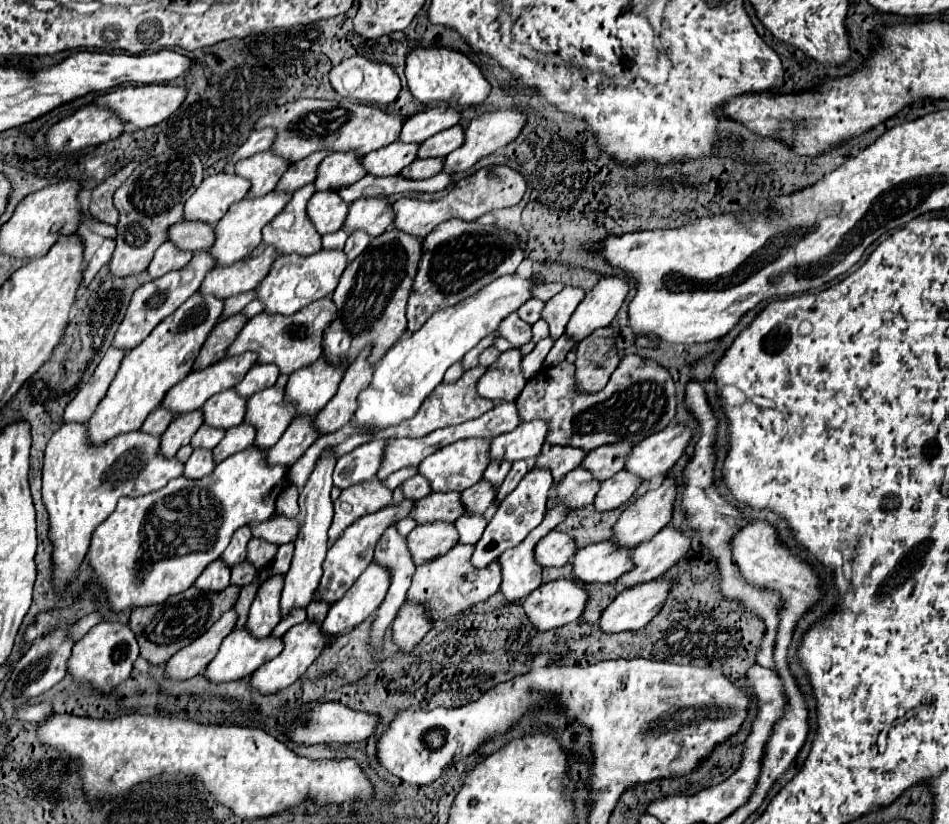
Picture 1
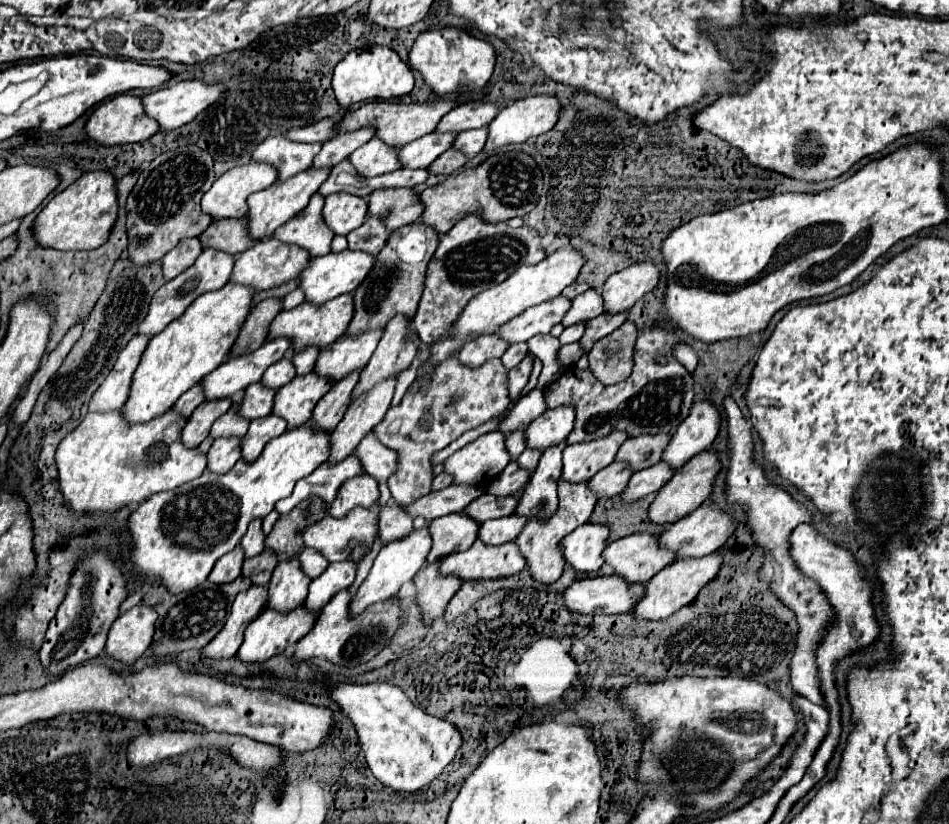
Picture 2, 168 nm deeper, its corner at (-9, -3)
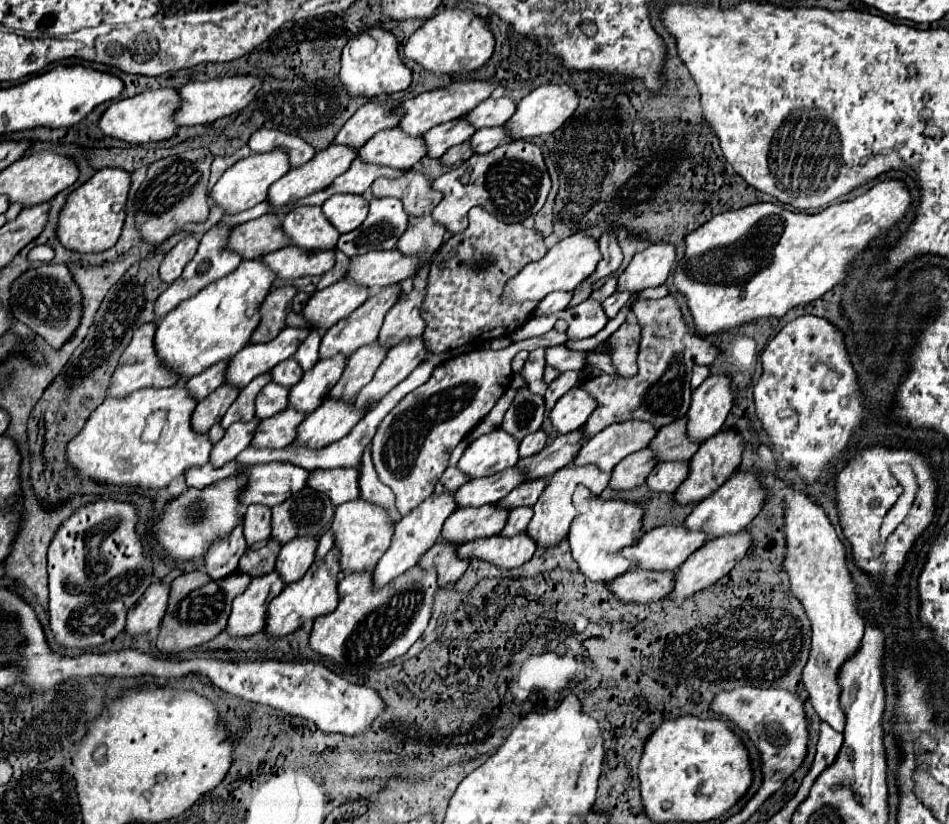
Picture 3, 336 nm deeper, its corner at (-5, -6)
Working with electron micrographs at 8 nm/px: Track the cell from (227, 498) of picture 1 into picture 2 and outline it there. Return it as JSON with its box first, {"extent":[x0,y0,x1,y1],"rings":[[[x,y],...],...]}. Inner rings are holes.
{"extent":[129,422,331,594],"rings":[[[311,422],[287,430],[283,436],[271,440],[261,456],[253,462],[245,462],[243,458],[237,460],[237,464],[227,474],[211,474],[203,472],[193,482],[187,482],[179,488],[159,492],[151,496],[147,502],[143,502],[129,518],[129,530],[135,542],[135,550],[131,554],[131,562],[137,566],[137,572],[141,576],[149,576],[169,588],[171,594],[187,592],[197,588],[201,582],[207,580],[209,572],[213,570],[215,562],[231,552],[243,538],[247,524],[257,516],[267,516],[275,502],[281,498],[287,498],[293,492],[295,480],[311,474],[319,464],[323,464],[329,456],[331,448],[331,434],[323,430],[315,430]]]}

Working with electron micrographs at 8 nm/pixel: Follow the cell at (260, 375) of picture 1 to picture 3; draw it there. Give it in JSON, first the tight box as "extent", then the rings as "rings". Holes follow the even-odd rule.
{"extent":[271,359,303,387],"rings":[[[285,359],[283,363],[277,363],[271,369],[271,381],[283,387],[293,387],[301,379],[301,375],[303,375],[303,369],[295,359]]]}

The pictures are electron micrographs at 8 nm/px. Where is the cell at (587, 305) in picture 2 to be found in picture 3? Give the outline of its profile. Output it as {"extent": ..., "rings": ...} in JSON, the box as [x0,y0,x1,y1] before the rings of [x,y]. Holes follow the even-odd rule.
{"extent":[603,291,631,319],"rings":[[[629,291],[613,293],[611,297],[605,299],[605,303],[603,303],[603,311],[609,315],[609,319],[613,319],[629,299],[631,299],[631,293],[629,293]]]}

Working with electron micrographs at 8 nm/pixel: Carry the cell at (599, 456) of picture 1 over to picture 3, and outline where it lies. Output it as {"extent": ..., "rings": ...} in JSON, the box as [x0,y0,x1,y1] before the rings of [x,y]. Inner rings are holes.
{"extent":[647,419,699,461],"rings":[[[679,419],[671,425],[665,425],[657,431],[655,439],[647,445],[651,451],[655,451],[655,461],[683,461],[691,459],[695,451],[699,449],[699,443],[689,441],[685,435],[685,419]]]}

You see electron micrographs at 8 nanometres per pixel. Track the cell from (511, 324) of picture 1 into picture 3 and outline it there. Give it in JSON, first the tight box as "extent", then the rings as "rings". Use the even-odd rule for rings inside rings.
{"extent":[545,345,585,373],"rings":[[[555,345],[545,349],[545,363],[559,373],[565,373],[569,369],[583,369],[585,367],[585,353],[571,351],[567,345]]]}

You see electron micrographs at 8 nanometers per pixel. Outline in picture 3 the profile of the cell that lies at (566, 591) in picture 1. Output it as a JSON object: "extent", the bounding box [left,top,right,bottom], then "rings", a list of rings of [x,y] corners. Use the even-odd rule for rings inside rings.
{"extent":[605,571,673,603],"rings":[[[625,571],[623,575],[605,583],[623,599],[623,603],[655,603],[671,591],[673,573],[671,571]]]}

